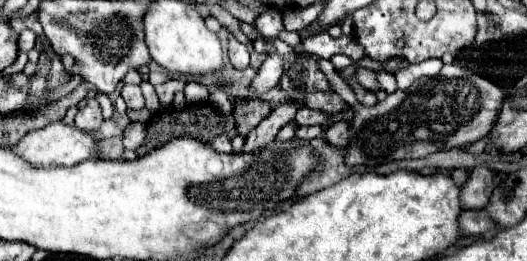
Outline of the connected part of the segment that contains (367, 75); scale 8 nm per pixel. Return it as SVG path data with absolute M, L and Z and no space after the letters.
M358 68L358 70L356 70L356 78L358 78L358 82L360 82L364 88L368 88L368 90L372 90L372 92L378 92L378 90L380 90L378 74L376 74L374 70Z

